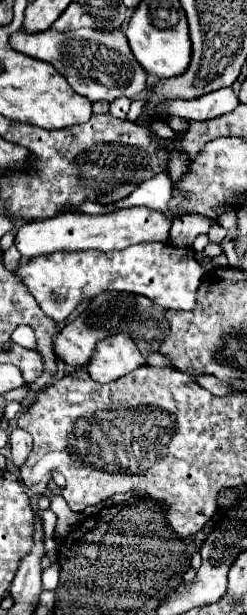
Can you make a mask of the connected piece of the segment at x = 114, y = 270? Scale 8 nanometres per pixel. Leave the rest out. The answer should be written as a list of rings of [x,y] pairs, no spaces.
[[[139,243],[131,245],[123,251],[75,251],[75,253],[51,253],[33,257],[29,263],[19,265],[23,269],[23,283],[27,285],[29,293],[35,297],[39,307],[45,311],[47,317],[61,323],[65,321],[73,309],[81,303],[85,297],[97,297],[105,291],[125,291],[125,293],[137,293],[149,297],[153,303],[161,305],[163,309],[179,309],[187,311],[195,307],[195,293],[199,287],[199,281],[203,277],[203,267],[195,261],[195,251],[189,247],[173,247],[171,243]]]

